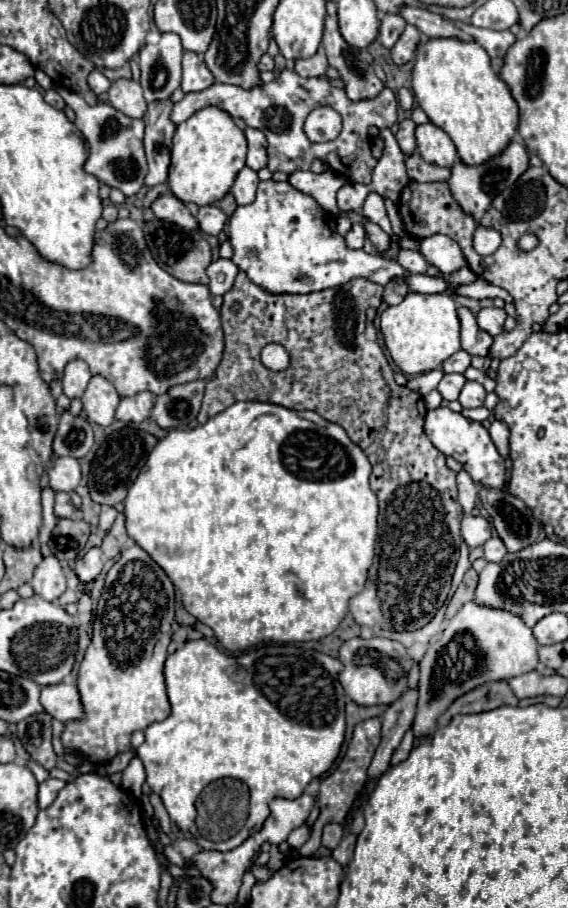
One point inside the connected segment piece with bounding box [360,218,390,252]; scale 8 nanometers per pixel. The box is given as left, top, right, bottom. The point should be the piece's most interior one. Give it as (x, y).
(381, 240)

